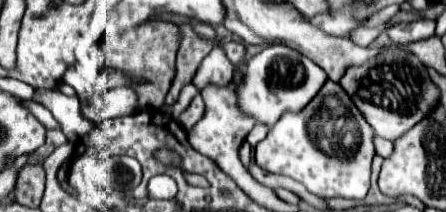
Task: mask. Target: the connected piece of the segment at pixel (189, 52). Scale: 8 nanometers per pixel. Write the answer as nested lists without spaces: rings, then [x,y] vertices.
[[[179,24],[181,42],[177,50],[177,64],[175,64],[175,78],[171,82],[171,88],[167,92],[165,104],[171,106],[179,98],[179,92],[185,84],[191,84],[201,60],[211,52],[211,42],[201,38],[191,24]]]

